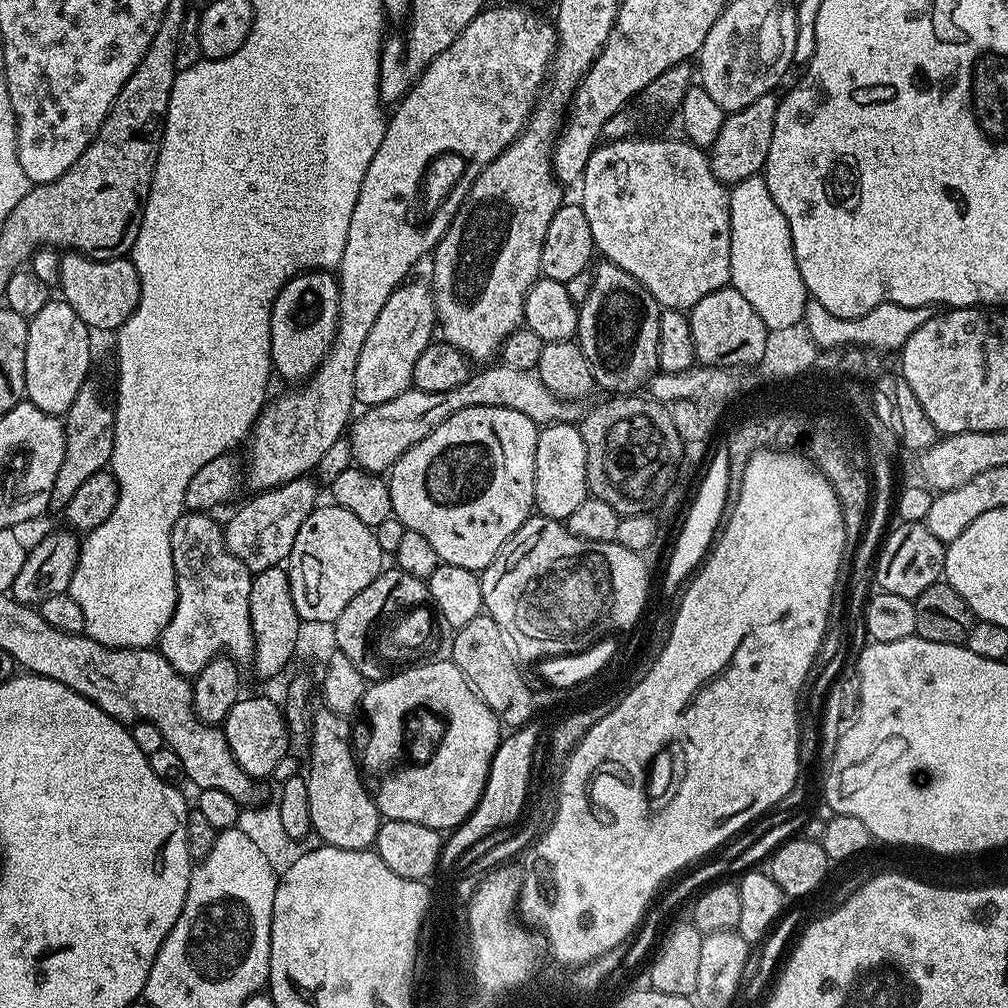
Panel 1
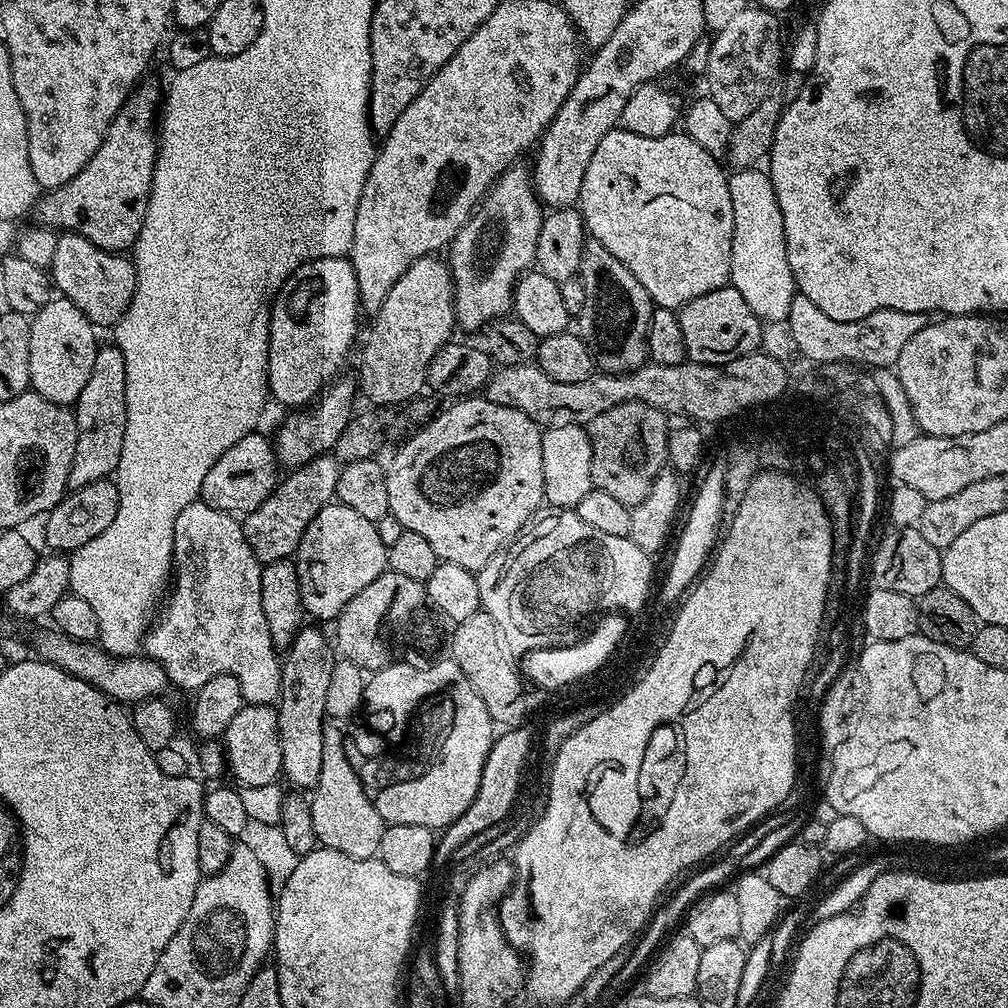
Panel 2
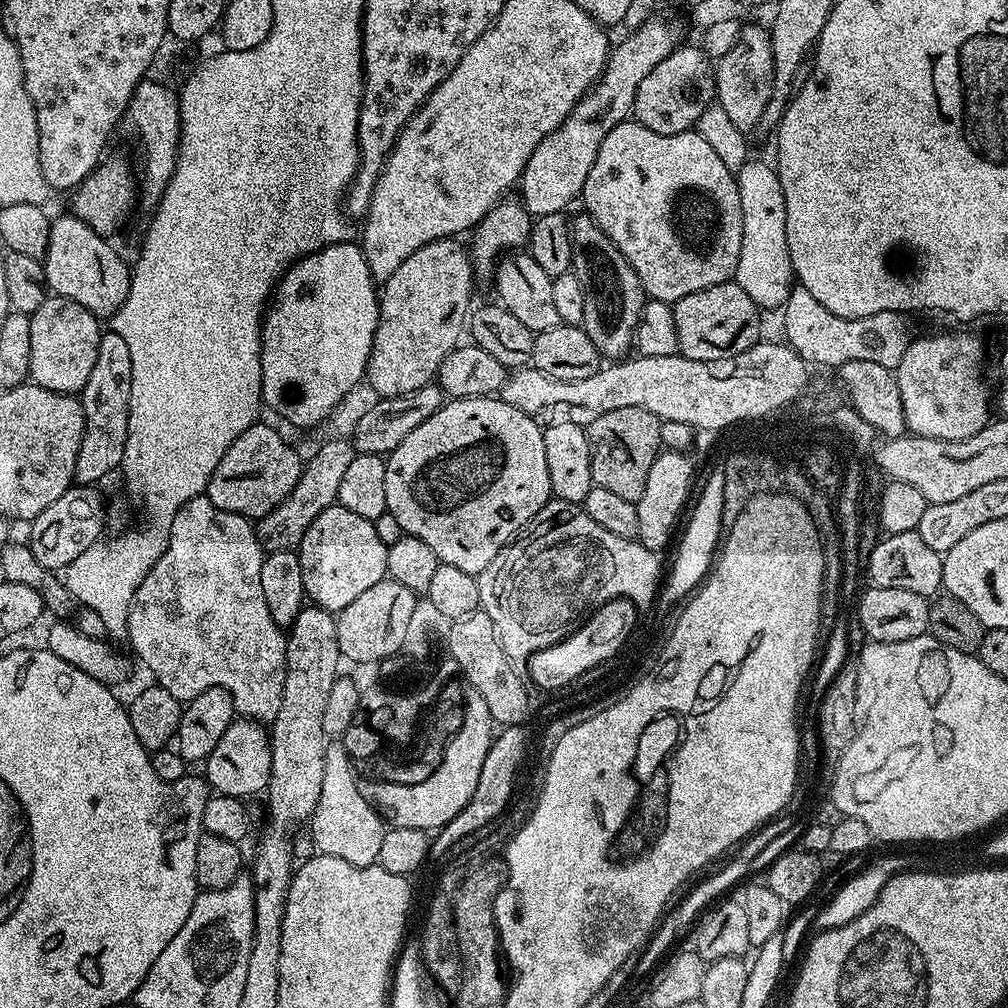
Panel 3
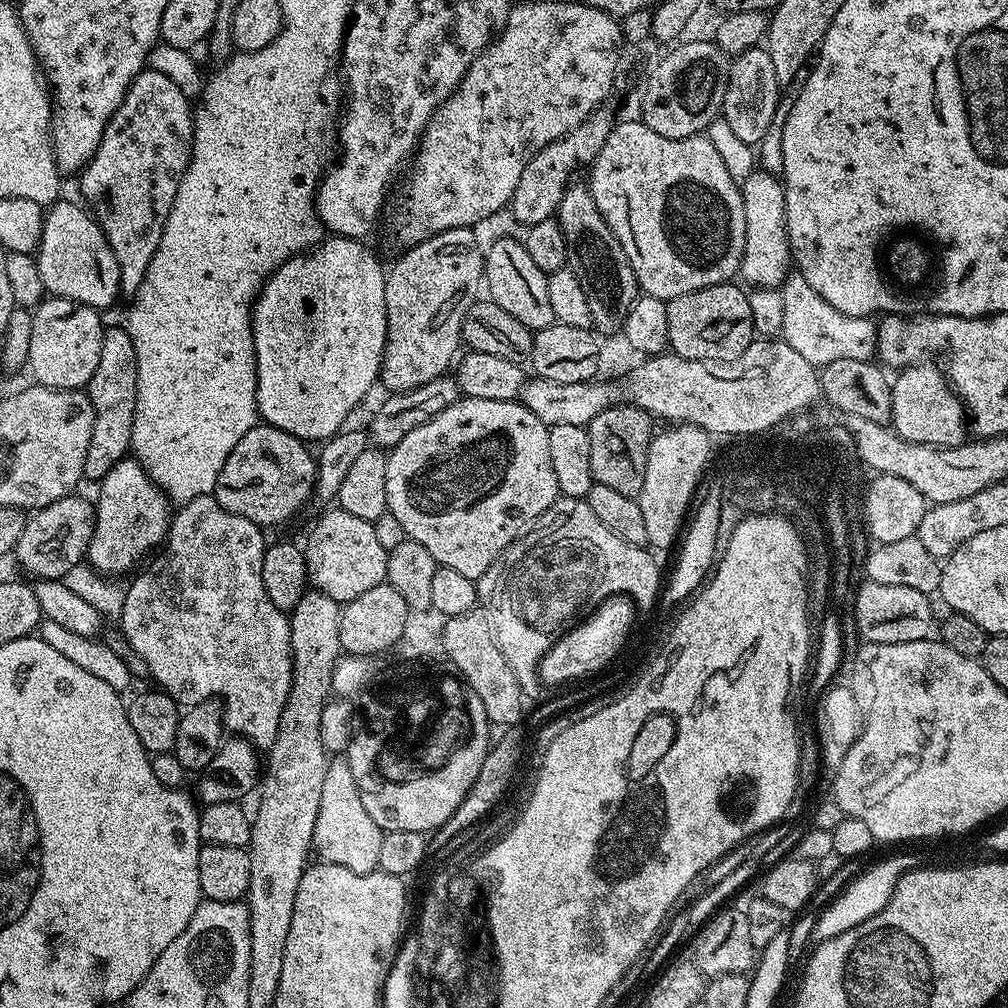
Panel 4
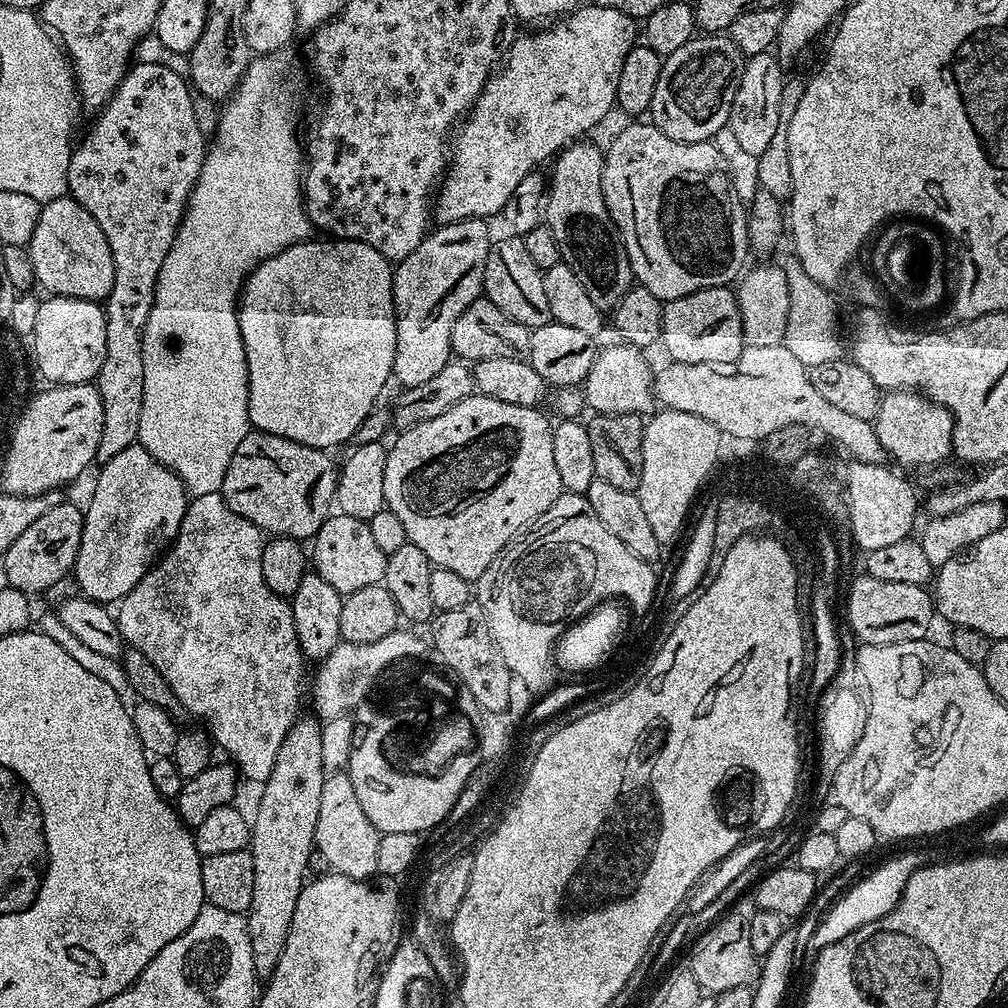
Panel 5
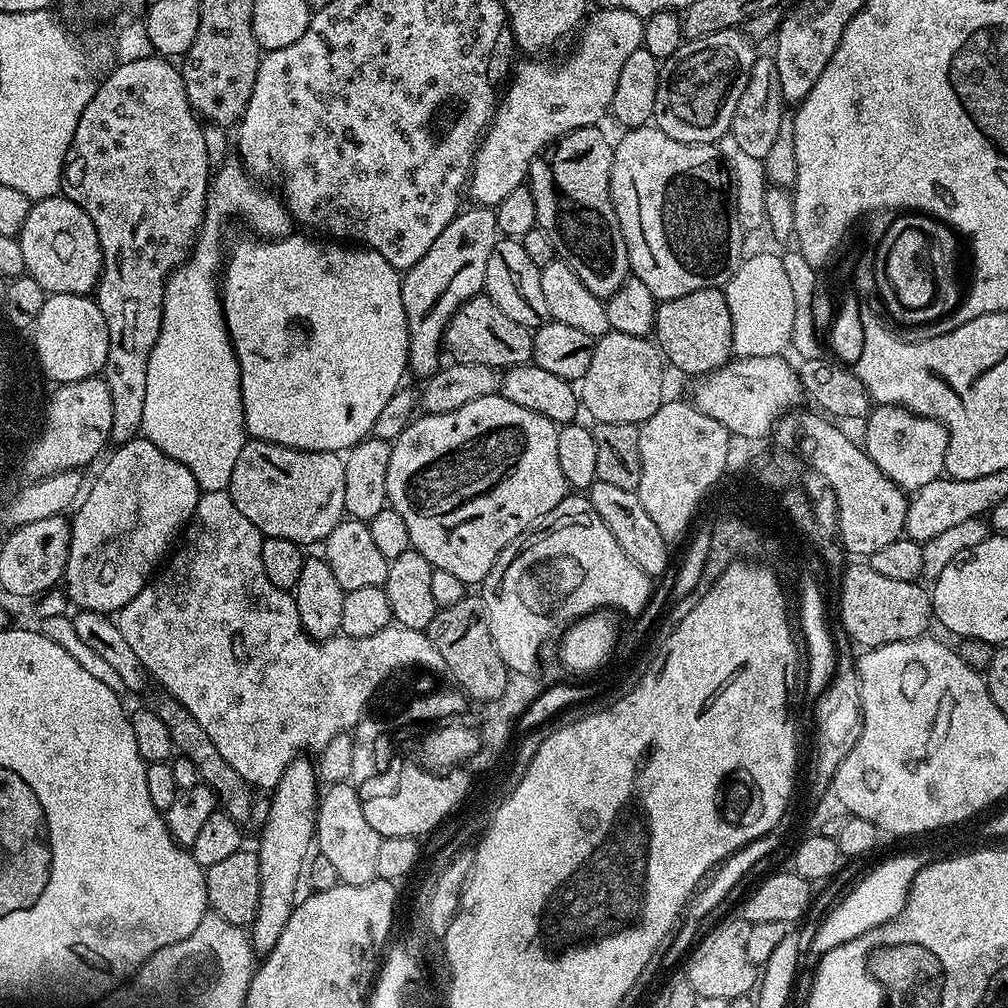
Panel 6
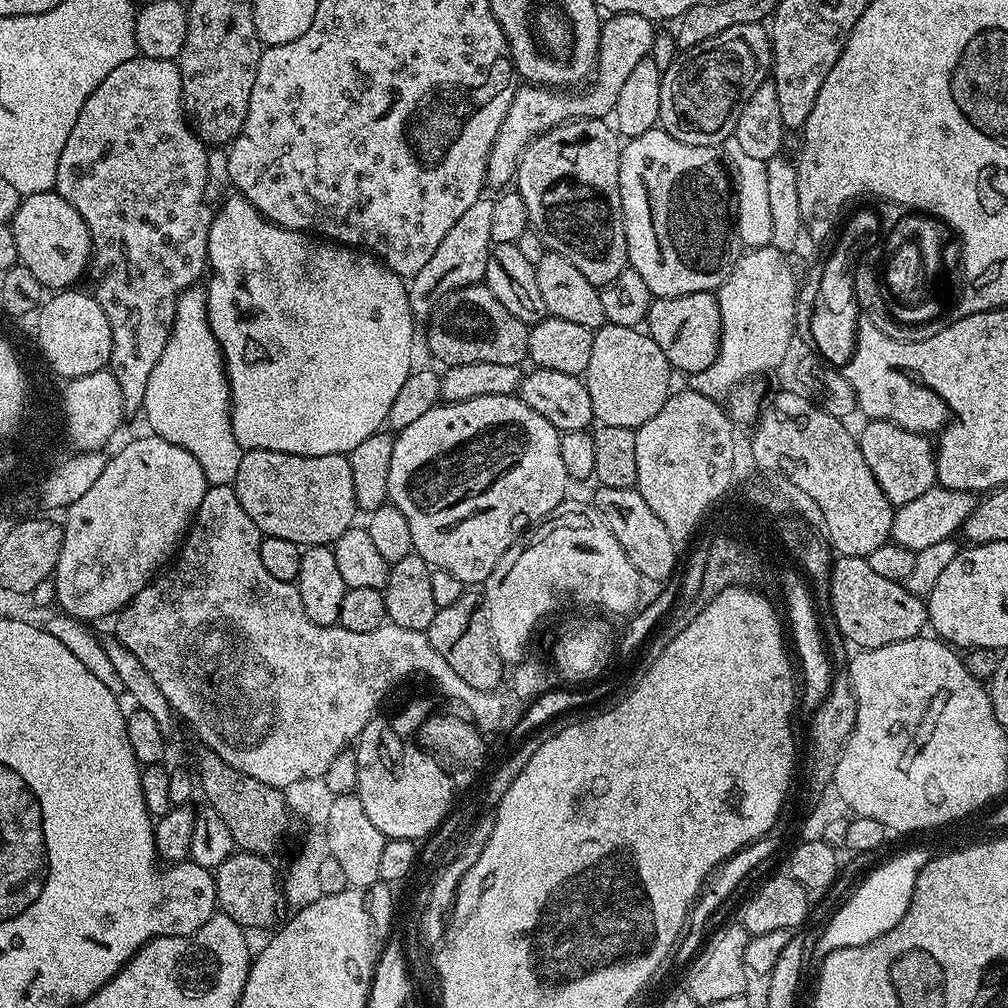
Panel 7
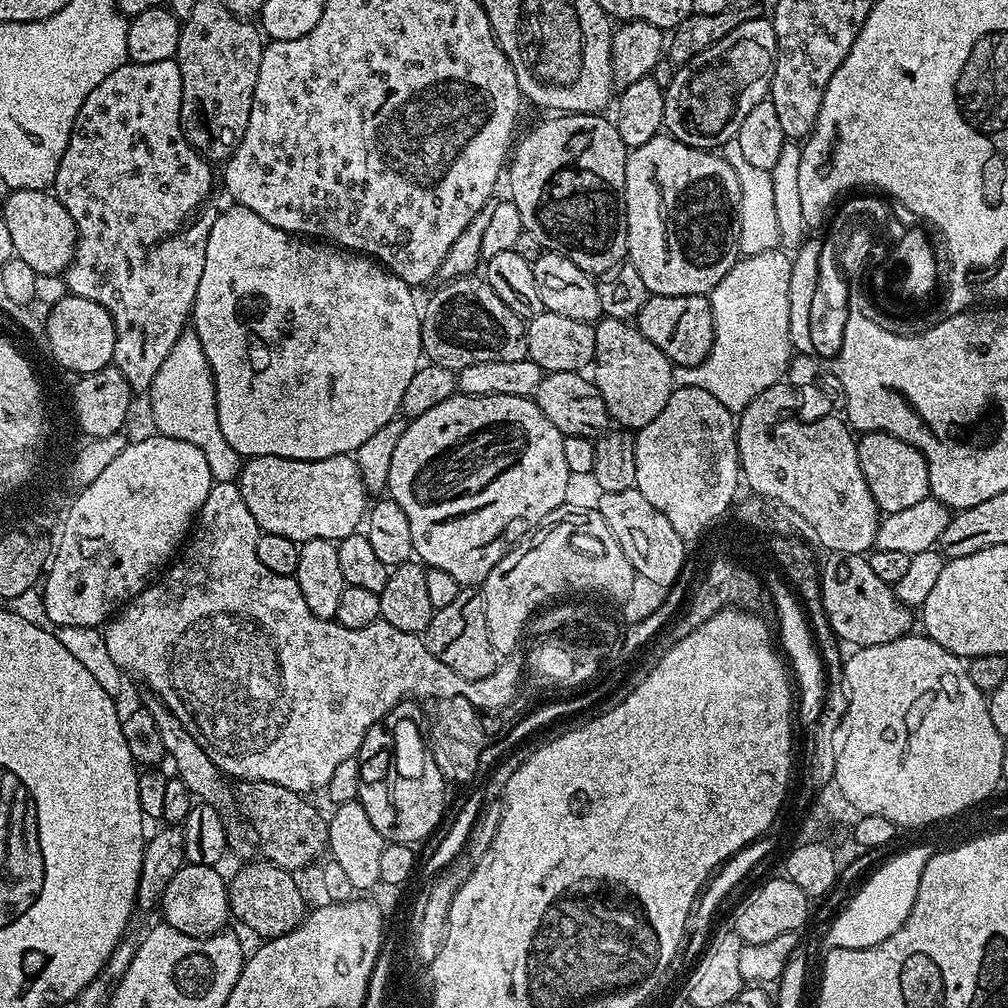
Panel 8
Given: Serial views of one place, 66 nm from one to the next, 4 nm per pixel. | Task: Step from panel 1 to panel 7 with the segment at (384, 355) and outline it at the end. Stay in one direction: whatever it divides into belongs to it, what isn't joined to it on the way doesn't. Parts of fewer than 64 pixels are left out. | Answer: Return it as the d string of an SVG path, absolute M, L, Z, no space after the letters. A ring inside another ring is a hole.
M484 196L476 200L473 206L470 206L465 214L462 214L462 217L457 220L454 227L450 229L450 234L446 234L446 238L442 238L442 243L438 245L438 250L434 250L430 262L426 262L426 266L422 266L422 270L418 270L418 274L410 277L408 301L413 317L431 317L432 313L436 311L436 307L451 292L483 281L486 262L489 260L493 245L490 238L493 215L493 199Z

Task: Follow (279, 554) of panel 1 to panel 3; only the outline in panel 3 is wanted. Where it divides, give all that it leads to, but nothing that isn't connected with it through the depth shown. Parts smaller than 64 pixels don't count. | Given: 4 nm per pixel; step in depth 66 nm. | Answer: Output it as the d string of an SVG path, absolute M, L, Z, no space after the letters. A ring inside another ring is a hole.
M328 438L324 442L325 444L309 460L307 457L300 473L300 481L294 486L294 490L255 525L256 537L259 538L260 547L265 553L299 549L306 530L310 530L310 522L314 522L314 518L318 518L322 510L336 503L338 485L358 453L347 439Z

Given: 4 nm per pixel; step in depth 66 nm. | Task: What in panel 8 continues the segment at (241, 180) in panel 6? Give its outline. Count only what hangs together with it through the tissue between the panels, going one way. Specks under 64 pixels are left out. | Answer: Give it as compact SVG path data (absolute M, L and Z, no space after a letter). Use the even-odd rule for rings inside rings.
M186 330L178 338L178 342L174 342L174 350L170 350L158 374L154 374L151 396L152 420L156 423L155 431L159 435L182 439L198 446L209 462L210 474L215 483L235 481L239 477L242 457L226 442L219 429L215 378L195 330Z

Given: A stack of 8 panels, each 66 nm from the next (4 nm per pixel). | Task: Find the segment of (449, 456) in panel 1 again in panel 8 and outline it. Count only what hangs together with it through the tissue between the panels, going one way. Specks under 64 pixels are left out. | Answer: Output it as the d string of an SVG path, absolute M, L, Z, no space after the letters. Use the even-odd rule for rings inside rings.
M457 394L446 398L446 402L438 402L438 406L433 406L431 410L426 410L426 414L415 417L405 427L402 438L394 450L394 458L390 462L390 478L386 489L390 499L398 502L398 506L402 506L406 519L410 522L410 538L414 538L413 553L428 568L446 570L446 574L451 574L454 578L458 578L458 582L462 586L483 585L484 580L490 574L490 570L494 570L494 566L498 566L498 550L476 550L476 548L482 548L488 542L492 542L492 538L508 522L520 520L518 516L530 516L530 518L538 518L540 516L547 521L550 513L565 507L566 501L569 499L567 496L570 473L566 466L565 454L562 451L564 438L564 433L558 430L558 426L554 426L554 422L550 422L550 418L546 418L544 411L536 405L535 399L527 396L466 396Z

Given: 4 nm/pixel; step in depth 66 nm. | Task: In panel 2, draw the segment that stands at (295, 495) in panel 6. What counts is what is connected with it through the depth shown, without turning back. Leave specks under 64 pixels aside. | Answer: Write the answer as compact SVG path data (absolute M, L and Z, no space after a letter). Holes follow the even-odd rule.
M259 431L251 432L246 438L234 442L234 446L230 446L230 450L226 450L226 454L222 454L222 458L214 462L214 466L210 466L206 478L202 478L200 487L200 499L205 504L214 506L214 510L247 514L262 506L268 495L276 490L278 483L276 449L269 437L267 440L260 435Z

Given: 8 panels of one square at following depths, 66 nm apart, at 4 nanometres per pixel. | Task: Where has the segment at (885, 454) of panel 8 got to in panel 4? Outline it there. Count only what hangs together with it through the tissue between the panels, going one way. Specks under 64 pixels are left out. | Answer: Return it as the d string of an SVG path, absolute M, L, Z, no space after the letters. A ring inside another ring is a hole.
M921 362L909 364L899 373L900 376L891 381L892 386L892 418L890 421L891 431L906 442L915 444L933 444L936 448L954 448L957 444L965 443L966 440L966 413L964 404L959 396L952 391L947 375L935 368L935 363Z

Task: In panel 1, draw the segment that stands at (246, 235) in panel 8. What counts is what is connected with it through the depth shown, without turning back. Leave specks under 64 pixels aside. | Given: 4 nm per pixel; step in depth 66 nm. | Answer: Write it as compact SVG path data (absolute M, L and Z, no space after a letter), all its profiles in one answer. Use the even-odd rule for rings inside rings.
M328 270L302 272L278 294L272 303L270 346L272 366L277 377L288 382L303 382L316 371L324 355L332 348L336 323L340 321L340 285Z

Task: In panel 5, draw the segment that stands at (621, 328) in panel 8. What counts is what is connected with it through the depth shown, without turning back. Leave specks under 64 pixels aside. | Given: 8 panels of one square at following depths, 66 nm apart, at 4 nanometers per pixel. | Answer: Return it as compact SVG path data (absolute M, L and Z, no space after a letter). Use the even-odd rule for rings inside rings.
M619 343L618 346L612 346L606 350L601 349L595 358L594 365L590 368L590 374L582 385L582 394L585 403L592 408L591 411L604 415L606 413L634 413L642 416L649 413L652 404L655 405L654 393L654 370L651 369L647 360L644 358L645 353L632 345Z

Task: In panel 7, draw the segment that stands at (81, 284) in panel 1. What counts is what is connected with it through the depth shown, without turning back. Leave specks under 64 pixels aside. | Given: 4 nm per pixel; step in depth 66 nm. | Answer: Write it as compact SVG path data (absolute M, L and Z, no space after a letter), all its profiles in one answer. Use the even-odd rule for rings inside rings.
M54 190L25 196L21 199L16 213L12 215L10 223L14 230L14 242L18 246L19 263L24 264L26 270L33 272L34 278L38 278L38 282L44 285L45 289L68 290L79 285L76 283L83 276L85 279L92 259L92 235L82 214L78 214L78 210L74 210L74 206L66 202L66 198L62 198Z

